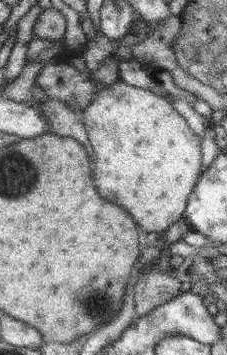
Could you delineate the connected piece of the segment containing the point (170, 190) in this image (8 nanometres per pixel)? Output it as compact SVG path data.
M118 79L113 85L104 86L100 90L90 101L90 105L82 111L82 116L96 156L94 178L100 196L126 208L142 235L152 232L162 234L172 223L184 220L189 196L203 170L201 139L169 100Z

